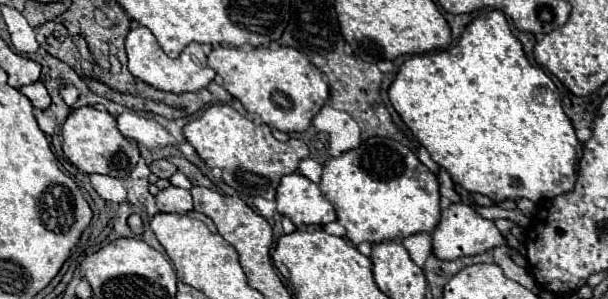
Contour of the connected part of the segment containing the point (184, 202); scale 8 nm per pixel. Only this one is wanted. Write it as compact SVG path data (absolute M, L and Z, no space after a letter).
M167 187L155 195L161 213L187 213L193 209L193 199L187 189Z

